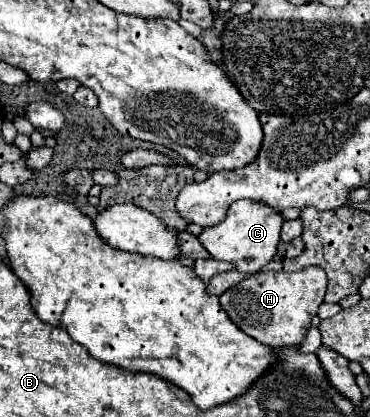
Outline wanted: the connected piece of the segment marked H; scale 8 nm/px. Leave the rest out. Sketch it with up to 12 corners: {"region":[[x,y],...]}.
{"region":[[318,267],[254,273],[220,295],[268,347],[300,345],[326,293]]}

